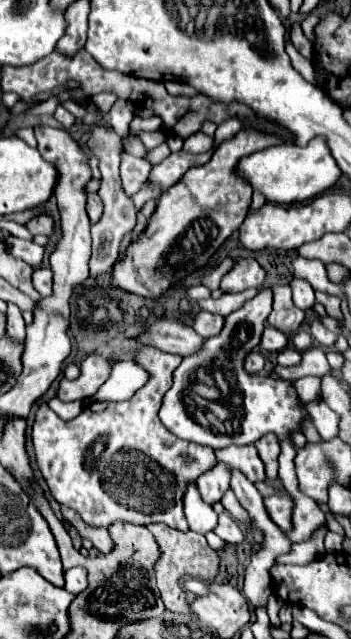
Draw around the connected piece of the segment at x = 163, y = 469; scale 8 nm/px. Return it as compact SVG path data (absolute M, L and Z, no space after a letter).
M151 347L137 349L133 361L149 373L149 381L131 399L121 403L93 401L71 421L59 419L47 403L37 409L31 433L37 465L57 503L75 509L85 523L99 527L125 521L133 525L165 523L189 531L183 513L187 483L213 469L217 459L211 447L175 437L157 417L181 359Z

